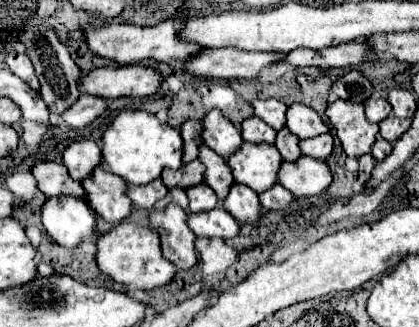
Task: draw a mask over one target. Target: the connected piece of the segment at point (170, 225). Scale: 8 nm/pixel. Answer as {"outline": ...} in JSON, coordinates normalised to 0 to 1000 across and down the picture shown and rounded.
{"outline":[[[399,627],[399,639],[379,645],[379,639],[360,639],[356,645],[356,688],[384,719],[384,761],[389,761],[389,786],[403,792],[408,804],[418,804],[422,823],[451,823],[470,804],[470,780],[465,780],[465,713],[456,713],[456,700],[442,682],[446,651],[437,639],[427,639],[427,627]]]}

